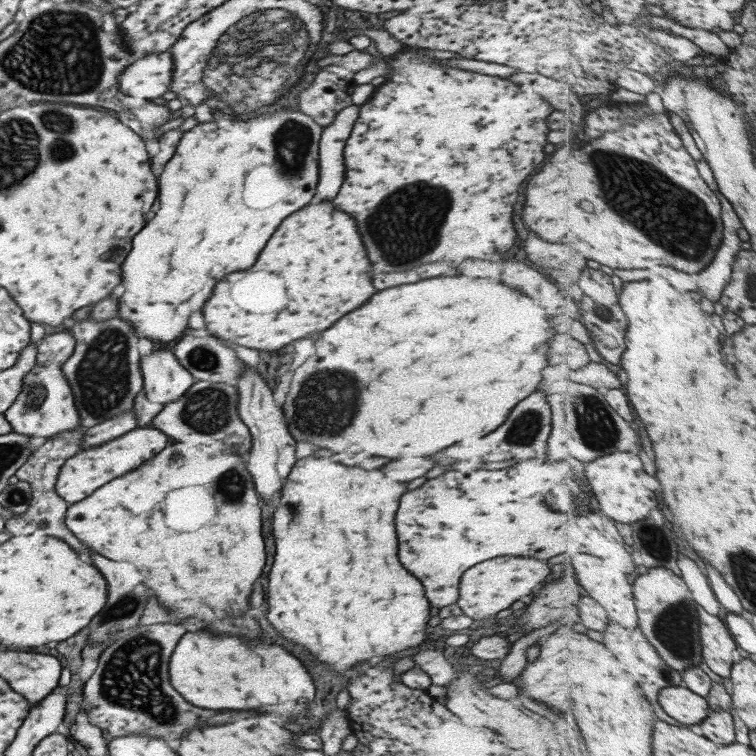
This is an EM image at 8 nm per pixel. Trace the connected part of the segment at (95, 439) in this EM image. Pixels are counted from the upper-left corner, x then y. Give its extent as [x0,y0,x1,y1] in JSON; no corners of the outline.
[82,409,138,449]

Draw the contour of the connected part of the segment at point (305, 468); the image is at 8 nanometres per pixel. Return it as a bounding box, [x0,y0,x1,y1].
[268,456,435,674]

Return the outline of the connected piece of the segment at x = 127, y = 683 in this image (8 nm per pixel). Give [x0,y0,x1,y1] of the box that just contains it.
[80,623,226,745]

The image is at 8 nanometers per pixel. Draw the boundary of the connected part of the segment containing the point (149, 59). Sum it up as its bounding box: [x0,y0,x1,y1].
[119,51,173,101]

